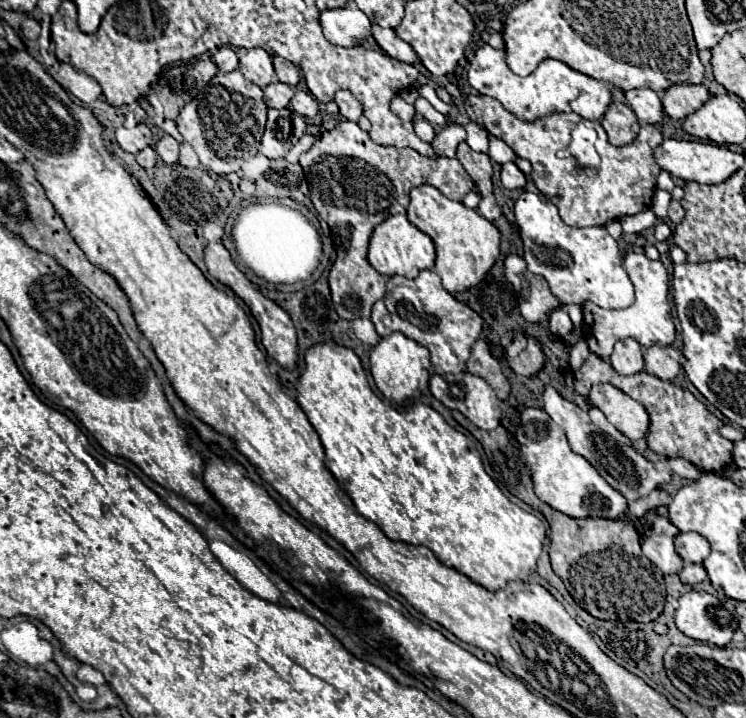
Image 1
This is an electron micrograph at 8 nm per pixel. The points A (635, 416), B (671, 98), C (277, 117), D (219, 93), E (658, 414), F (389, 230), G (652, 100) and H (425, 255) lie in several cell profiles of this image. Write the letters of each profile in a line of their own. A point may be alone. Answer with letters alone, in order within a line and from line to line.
A
B
C
D
E
F H
G

